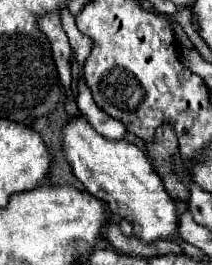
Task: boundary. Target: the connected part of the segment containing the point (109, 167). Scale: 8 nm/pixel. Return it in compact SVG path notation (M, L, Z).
M86 117L72 119L64 133L64 153L74 175L82 181L88 193L106 201L112 213L120 215L134 227L134 235L144 243L166 241L178 231L176 203L166 193L162 179L156 175L148 157L128 141L108 141L98 135Z

